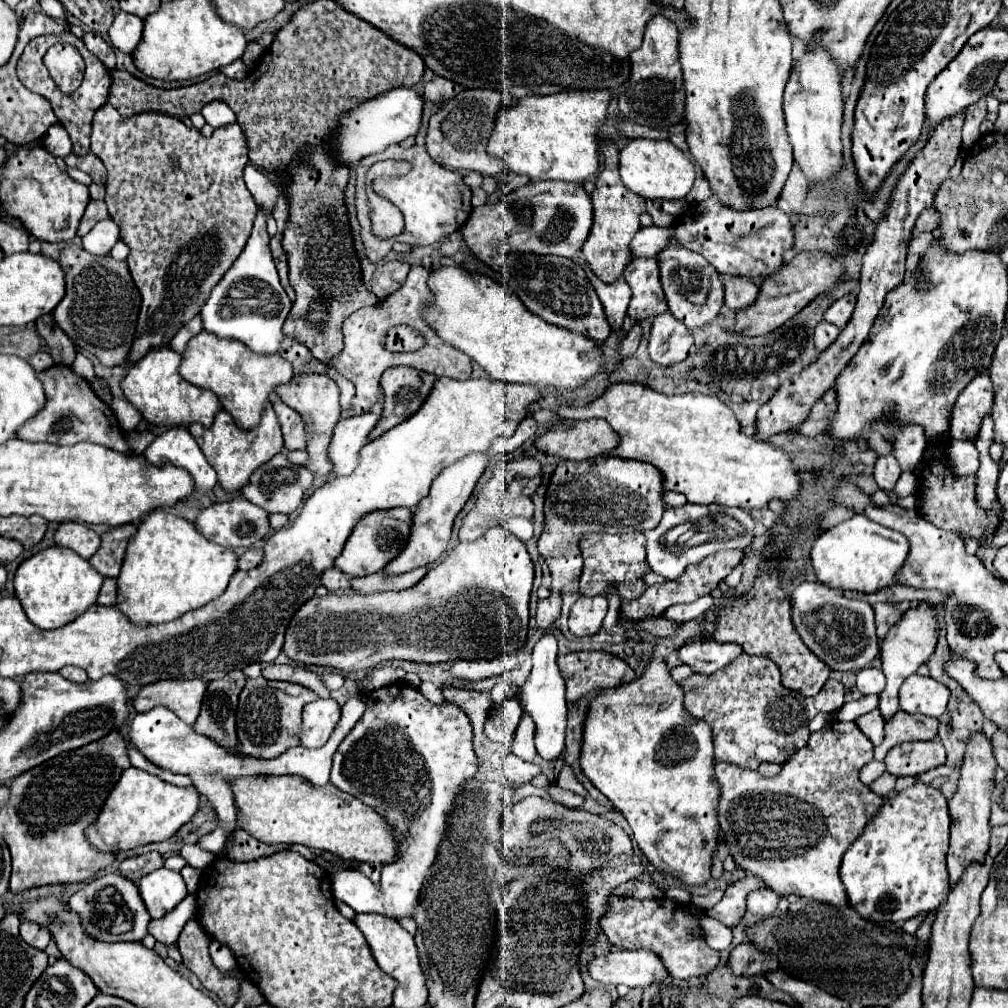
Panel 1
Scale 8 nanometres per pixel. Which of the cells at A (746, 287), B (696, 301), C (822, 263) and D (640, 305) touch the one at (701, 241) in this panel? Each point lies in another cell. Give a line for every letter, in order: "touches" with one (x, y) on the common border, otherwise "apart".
A: touches (740, 275)
B: touches (698, 254)
C: touches (774, 273)
D: apart

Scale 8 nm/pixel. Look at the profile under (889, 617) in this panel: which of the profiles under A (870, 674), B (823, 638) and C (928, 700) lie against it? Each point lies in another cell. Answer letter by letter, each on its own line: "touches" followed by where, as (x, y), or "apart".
A: apart
B: touches (874, 623)
C: apart

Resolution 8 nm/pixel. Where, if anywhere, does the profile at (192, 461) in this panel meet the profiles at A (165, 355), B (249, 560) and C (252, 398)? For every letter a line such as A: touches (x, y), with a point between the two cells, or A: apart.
A: touches (179, 425)
B: apart
C: apart

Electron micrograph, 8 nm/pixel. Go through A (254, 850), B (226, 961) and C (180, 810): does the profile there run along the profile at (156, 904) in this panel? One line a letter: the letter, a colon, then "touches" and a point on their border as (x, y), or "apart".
A: apart
B: apart
C: apart

